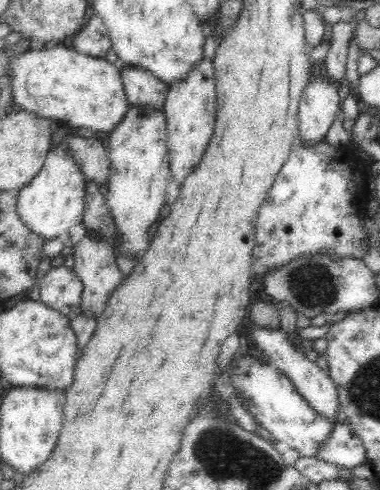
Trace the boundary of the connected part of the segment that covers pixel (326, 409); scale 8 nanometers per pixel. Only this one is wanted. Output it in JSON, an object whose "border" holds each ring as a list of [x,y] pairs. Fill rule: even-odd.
{"border":[[[253,325],[250,327],[253,340],[255,340],[260,349],[260,355],[285,374],[285,376],[289,377],[295,389],[299,391],[299,395],[307,401],[307,405],[309,405],[315,413],[327,418],[327,421],[331,421],[332,427],[337,426],[336,416],[340,404],[335,385],[331,383],[327,372],[317,367],[314,362],[309,361],[299,349],[295,349],[295,347],[289,343],[295,342],[295,340],[289,340],[287,333],[281,328],[267,330]]]}

